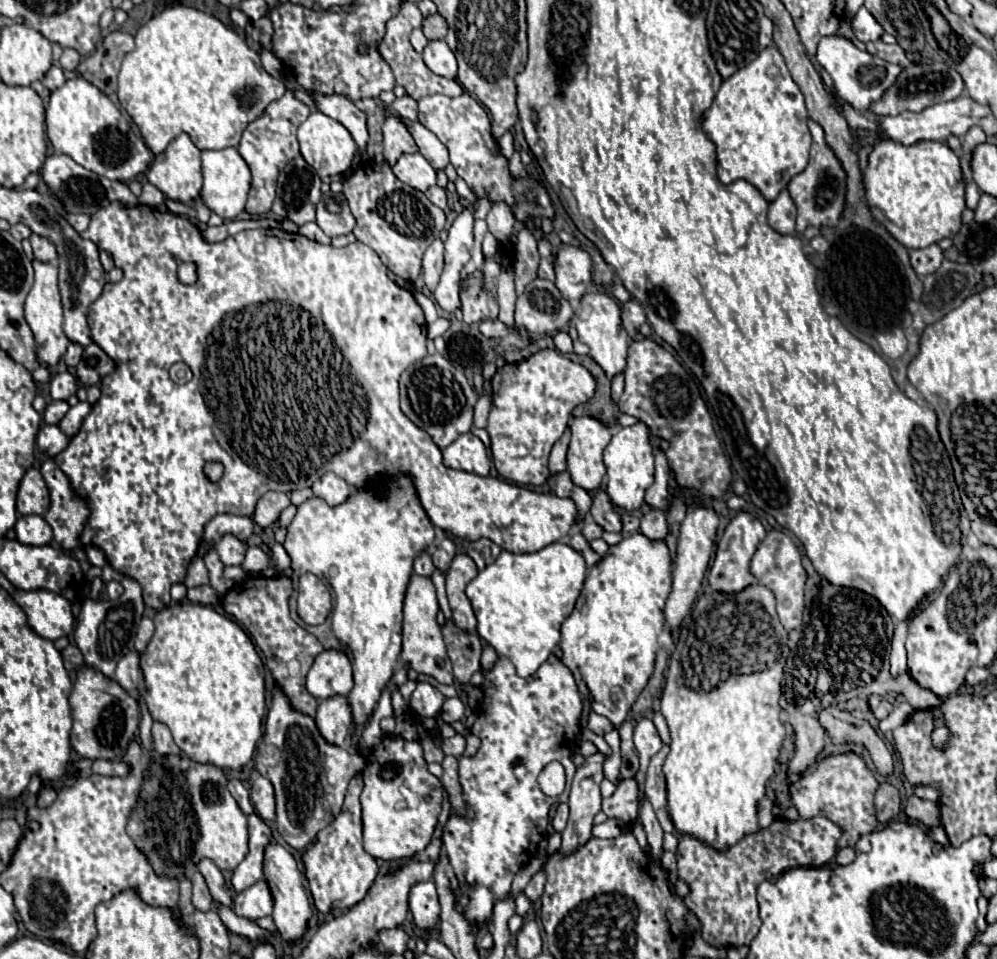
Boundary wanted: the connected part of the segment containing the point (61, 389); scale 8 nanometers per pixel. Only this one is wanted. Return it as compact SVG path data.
M68 371L54 375L54 379L50 381L50 395L52 399L58 399L58 401L66 401L70 395L76 393L76 389L78 389L76 377Z

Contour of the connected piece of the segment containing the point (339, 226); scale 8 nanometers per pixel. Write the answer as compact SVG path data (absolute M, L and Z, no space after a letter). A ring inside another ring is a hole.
M326 193L322 197L322 201L316 205L316 223L328 237L346 235L356 225L348 201L342 193Z

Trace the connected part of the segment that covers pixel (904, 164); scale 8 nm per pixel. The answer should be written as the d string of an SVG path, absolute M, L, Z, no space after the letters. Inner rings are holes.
M880 141L878 145L874 145L874 151L870 153L868 157L868 167L862 171L862 183L864 183L864 201L872 213L872 219L882 225L884 229L888 229L888 233L898 241L902 243L906 249L924 249L932 243L938 243L940 239L944 237L954 237L960 227L962 227L962 211L966 209L966 203L964 203L964 181L962 181L962 171L960 171L960 159L954 155L954 151L950 147L946 147L944 143L938 143L938 141L922 141L922 143L916 143L916 145L910 145L910 147L904 147L900 143L894 143L894 141Z

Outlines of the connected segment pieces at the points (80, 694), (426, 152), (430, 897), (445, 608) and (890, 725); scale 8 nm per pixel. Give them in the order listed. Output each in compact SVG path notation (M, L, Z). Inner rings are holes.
M80 667L78 679L70 693L72 707L72 731L70 745L82 759L106 759L118 761L124 757L124 751L132 743L138 723L140 723L140 705L130 697L116 681L106 679L90 667Z
M386 105L384 111L386 111L388 117L398 117L398 119L408 127L412 139L414 139L416 145L418 145L420 155L424 155L434 169L444 169L444 167L446 167L446 163L448 163L448 151L446 151L446 147L440 143L440 139L438 139L432 131L428 131L428 129L426 129L424 125L420 125L418 121L410 121L410 119L406 121L404 117L396 115L396 111L392 111L390 105Z
M432 881L416 883L410 891L410 913L414 917L414 923L428 931L436 927L436 921L440 917L440 903L436 895L436 885Z
M435 569L431 576L432 582L436 589L436 594L439 602L441 611L443 612L445 618L450 620L452 618L452 611L448 603L446 588L445 588L445 575L438 569Z
M898 695L893 705L893 712L879 722L878 731L881 733L893 731L896 727L904 724L910 717L910 713L915 711L911 705L904 701L903 695Z

